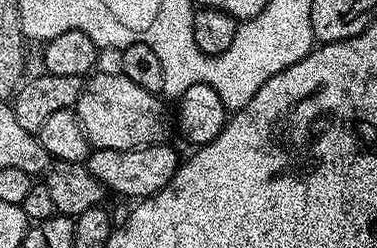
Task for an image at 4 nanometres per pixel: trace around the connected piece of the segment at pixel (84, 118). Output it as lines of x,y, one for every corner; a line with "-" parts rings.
121,71
100,72
85,81
76,105
84,134
91,145
108,150
132,150
163,143
167,139
163,101
155,93
144,90
144,86
136,86
136,82

